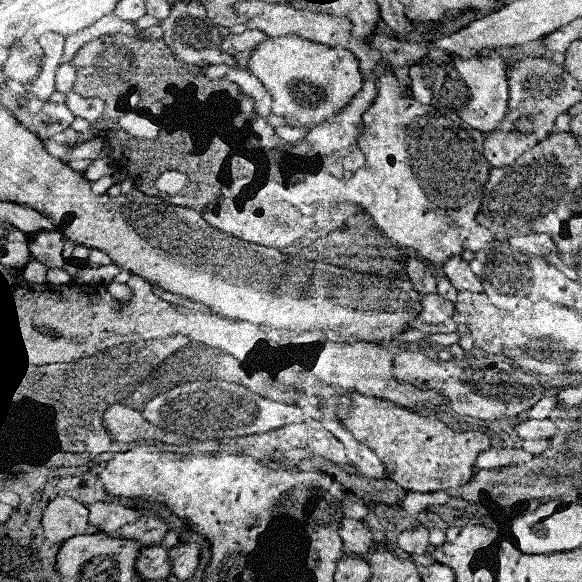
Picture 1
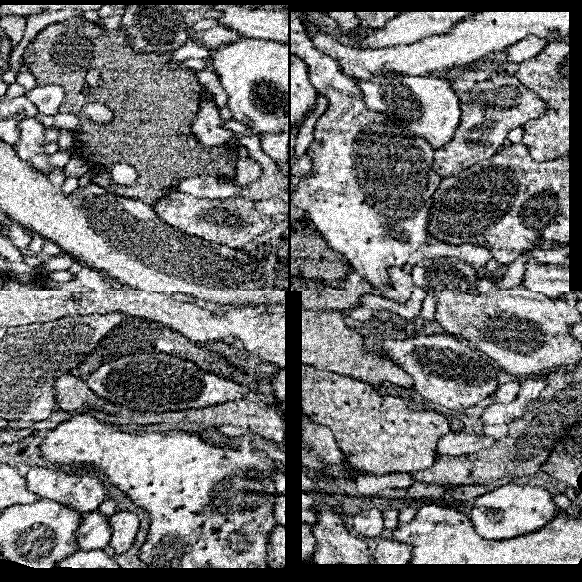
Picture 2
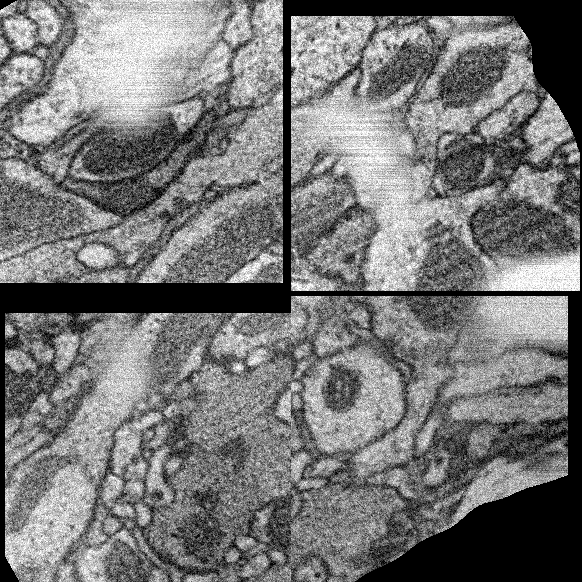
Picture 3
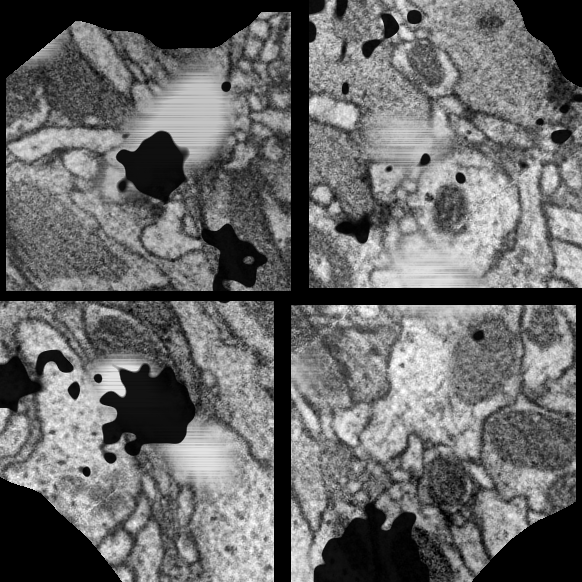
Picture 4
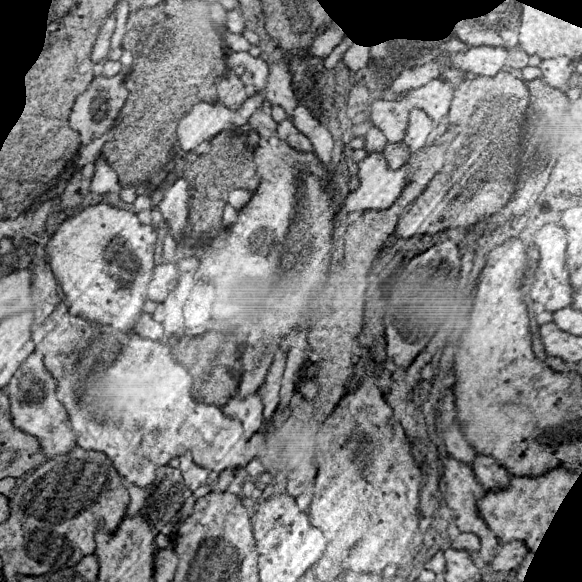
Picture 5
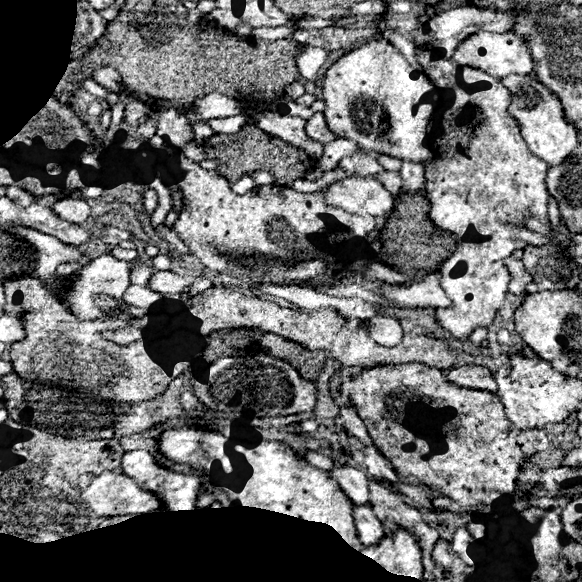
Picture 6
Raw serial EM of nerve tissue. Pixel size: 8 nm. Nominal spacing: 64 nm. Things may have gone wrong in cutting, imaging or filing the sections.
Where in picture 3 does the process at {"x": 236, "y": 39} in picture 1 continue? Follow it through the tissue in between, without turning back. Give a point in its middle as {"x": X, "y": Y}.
{"x": 325, "y": 467}

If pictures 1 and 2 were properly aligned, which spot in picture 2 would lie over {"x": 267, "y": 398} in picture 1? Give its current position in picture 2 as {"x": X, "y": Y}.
{"x": 209, "y": 375}

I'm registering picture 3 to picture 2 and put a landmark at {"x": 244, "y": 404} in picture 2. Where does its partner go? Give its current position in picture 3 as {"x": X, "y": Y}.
{"x": 202, "y": 89}

